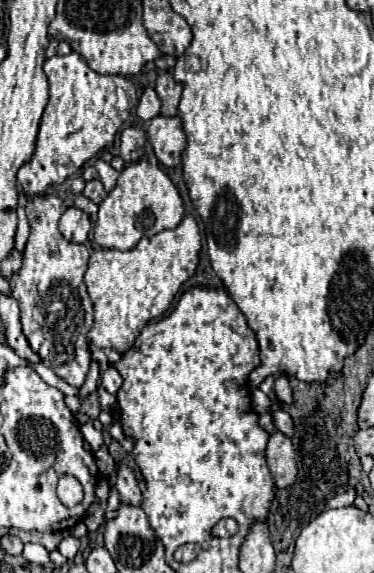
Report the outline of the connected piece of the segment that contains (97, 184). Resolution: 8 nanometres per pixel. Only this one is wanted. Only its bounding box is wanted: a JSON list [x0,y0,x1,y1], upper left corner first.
[83,179,105,203]

